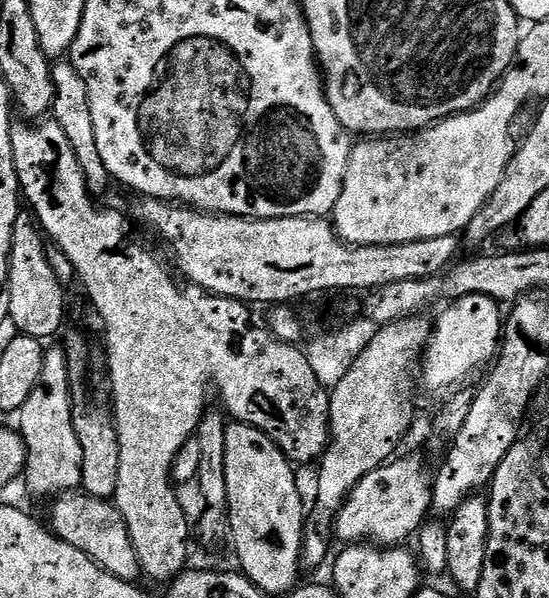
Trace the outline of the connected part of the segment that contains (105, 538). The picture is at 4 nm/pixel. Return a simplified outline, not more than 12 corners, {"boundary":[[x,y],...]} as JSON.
{"boundary":[[63,492],[55,536],[108,574],[139,579],[136,546],[114,503]]}

